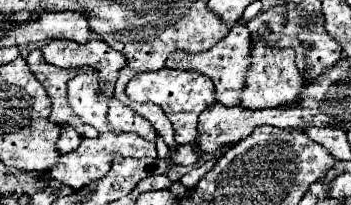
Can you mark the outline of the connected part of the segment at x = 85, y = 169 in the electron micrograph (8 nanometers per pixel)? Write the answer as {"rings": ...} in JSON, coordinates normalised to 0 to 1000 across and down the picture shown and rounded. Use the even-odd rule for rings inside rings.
{"rings":[[[288,532],[282,561],[288,561],[282,580],[259,580],[259,590],[276,590],[276,610],[288,610],[288,620],[271,620],[282,639],[282,668],[231,688],[219,737],[168,766],[162,795],[145,824],[145,863],[157,863],[162,883],[174,883],[174,893],[185,893],[185,902],[197,902],[208,922],[236,922],[242,902],[299,863],[305,834],[316,824],[316,756],[322,766],[385,766],[385,776],[447,766],[447,727],[442,727],[436,688],[419,688],[419,678],[407,678],[407,668],[396,668],[385,649],[328,649],[316,620],[305,620],[299,532]]]}

